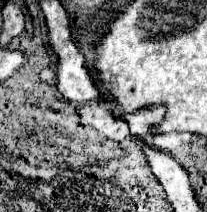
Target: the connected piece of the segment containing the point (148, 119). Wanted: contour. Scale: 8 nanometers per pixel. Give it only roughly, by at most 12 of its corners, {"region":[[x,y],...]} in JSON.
{"region":[[164,106],[124,114],[132,136],[146,136],[162,122]]}

